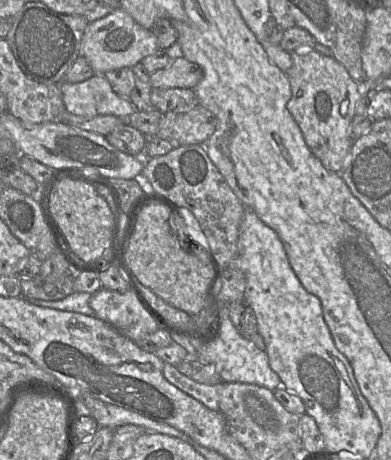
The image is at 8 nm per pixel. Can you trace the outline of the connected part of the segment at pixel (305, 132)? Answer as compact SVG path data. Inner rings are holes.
M314 49L289 52L292 66L285 71L291 87L287 110L299 126L304 141L322 165L329 171L341 173L352 146L350 126L357 102L362 97L362 86L333 57L324 56Z

